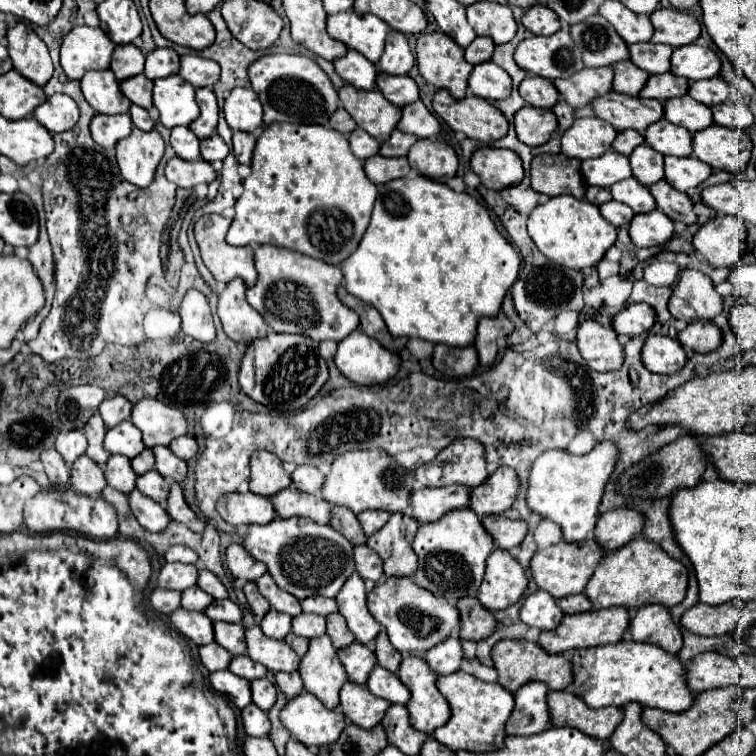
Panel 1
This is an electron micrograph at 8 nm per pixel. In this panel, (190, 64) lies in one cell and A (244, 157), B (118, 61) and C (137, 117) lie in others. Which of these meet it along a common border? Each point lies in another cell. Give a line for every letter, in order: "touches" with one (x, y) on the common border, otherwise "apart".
A: apart
B: apart
C: apart

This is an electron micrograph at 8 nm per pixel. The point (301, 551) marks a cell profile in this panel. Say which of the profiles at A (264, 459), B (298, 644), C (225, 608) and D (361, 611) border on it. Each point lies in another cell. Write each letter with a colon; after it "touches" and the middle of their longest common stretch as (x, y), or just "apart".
A: apart
B: apart
C: apart
D: touches (344, 583)

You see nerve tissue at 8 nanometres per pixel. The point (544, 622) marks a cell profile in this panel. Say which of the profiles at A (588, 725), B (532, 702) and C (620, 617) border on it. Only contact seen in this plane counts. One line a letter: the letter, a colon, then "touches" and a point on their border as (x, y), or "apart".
A: apart
B: apart
C: touches (556, 627)

